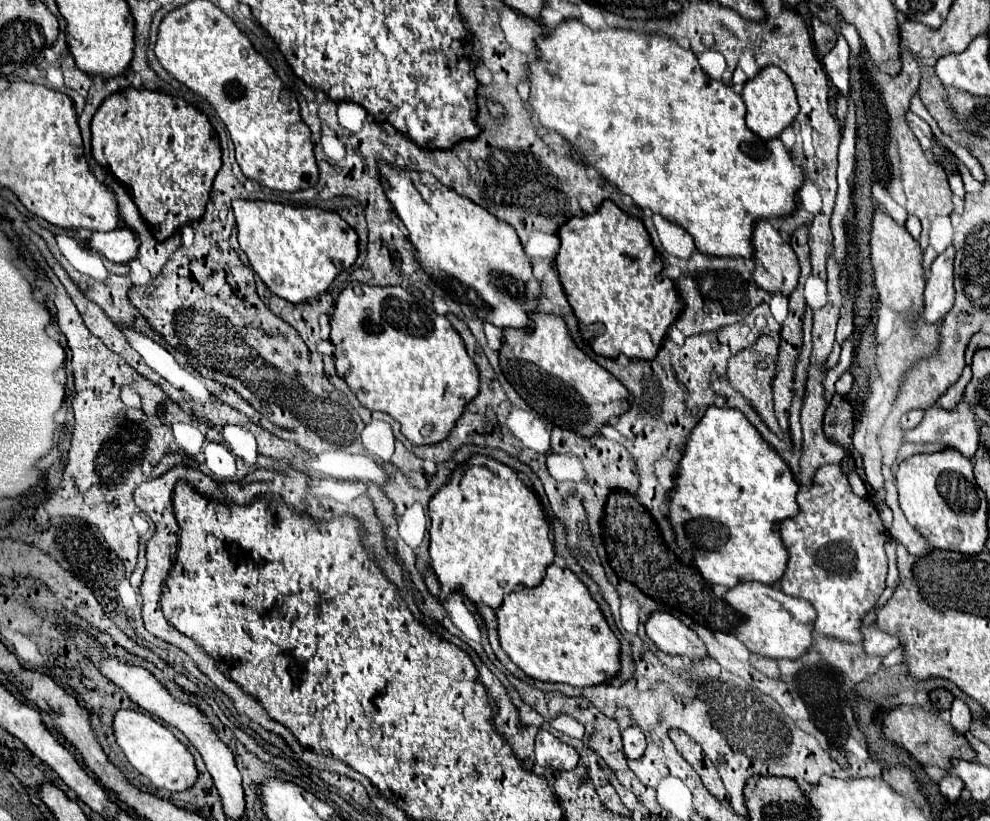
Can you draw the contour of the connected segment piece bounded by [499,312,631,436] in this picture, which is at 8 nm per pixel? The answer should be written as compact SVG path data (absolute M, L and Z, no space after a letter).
M533 314L535 330L505 330L505 344L499 352L501 370L517 394L545 420L581 436L597 436L611 420L631 408L629 390L593 358L589 358L569 336L559 316Z

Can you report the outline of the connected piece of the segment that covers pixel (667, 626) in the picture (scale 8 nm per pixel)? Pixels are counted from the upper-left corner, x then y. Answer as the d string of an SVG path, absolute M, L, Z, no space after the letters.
M653 612L645 628L647 628L647 636L665 654L687 656L693 660L707 656L703 640L669 612Z

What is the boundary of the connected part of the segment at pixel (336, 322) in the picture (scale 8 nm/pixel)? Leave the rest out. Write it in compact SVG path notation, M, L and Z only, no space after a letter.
M351 282L347 284L347 288L339 294L337 302L335 302L335 314L331 316L331 342L335 344L335 366L337 372L347 380L347 384L351 386L351 390L357 394L359 402L369 408L369 410L379 410L379 412L387 412L391 418L395 418L401 424L401 432L403 436L407 436L407 440L415 446L425 446L425 444L437 444L441 440L445 440L451 432L451 428L455 426L455 422L459 420L459 416L463 414L465 406L479 394L479 368L475 366L475 362L469 358L467 350L465 350L465 342L461 340L459 332L451 326L451 322L445 316L435 314L435 310L423 302L417 302L413 294L409 294L405 288L401 286L367 286L367 284L359 284L359 282Z

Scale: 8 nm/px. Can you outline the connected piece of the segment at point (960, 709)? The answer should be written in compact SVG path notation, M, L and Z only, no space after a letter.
M955 698L955 702L951 704L949 714L951 714L953 728L959 734L965 734L969 730L969 724L971 724L971 710L969 710L969 706L961 698Z

